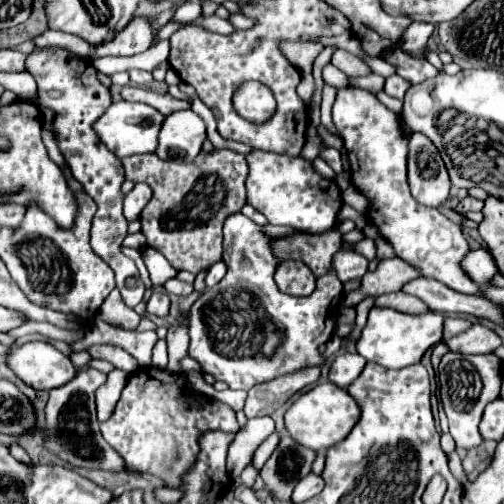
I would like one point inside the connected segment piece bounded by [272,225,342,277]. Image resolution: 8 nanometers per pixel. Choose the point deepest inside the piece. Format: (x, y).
(316, 250)

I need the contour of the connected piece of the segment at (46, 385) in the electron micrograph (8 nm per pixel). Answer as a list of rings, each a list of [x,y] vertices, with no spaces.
[[[28,341],[12,347],[6,355],[6,365],[16,377],[37,390],[62,387],[76,375],[72,361],[46,341]]]

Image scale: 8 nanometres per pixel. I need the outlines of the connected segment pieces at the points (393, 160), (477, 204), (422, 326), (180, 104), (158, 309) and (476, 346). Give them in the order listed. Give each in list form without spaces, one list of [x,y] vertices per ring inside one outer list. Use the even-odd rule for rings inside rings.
[[[349,87],[337,91],[332,107],[332,119],[348,151],[352,183],[362,195],[372,199],[372,207],[368,213],[370,221],[380,229],[380,233],[394,247],[394,251],[400,251],[400,257],[408,263],[412,263],[408,255],[416,255],[416,251],[420,251],[420,255],[416,255],[416,263],[412,265],[418,267],[423,277],[440,281],[457,292],[479,293],[479,286],[464,273],[460,265],[462,257],[468,253],[468,243],[460,225],[444,217],[436,207],[424,207],[422,203],[416,203],[416,199],[412,199],[407,177],[408,139],[402,137],[398,117],[386,105],[382,105],[373,94],[361,88]]]
[[[467,196],[459,202],[454,211],[457,213],[481,211],[482,207],[484,207],[484,201],[482,201],[482,199],[475,199],[471,196]]]
[[[372,307],[366,327],[362,329],[360,339],[356,341],[356,351],[372,363],[390,369],[402,369],[414,363],[420,363],[424,351],[442,339],[442,321],[444,315],[430,311],[424,315],[406,315],[388,307]]]
[[[154,93],[154,109],[158,109],[162,115],[170,115],[172,111],[178,111],[178,109],[190,109],[190,105],[186,101],[174,99],[172,95]]]
[[[152,293],[148,305],[146,305],[148,313],[158,315],[158,317],[166,317],[168,309],[170,309],[170,299],[166,293]]]
[[[474,323],[468,331],[464,331],[456,337],[452,337],[450,341],[446,341],[446,345],[454,353],[484,355],[484,353],[494,353],[502,345],[502,339],[492,329],[488,329],[480,323]]]

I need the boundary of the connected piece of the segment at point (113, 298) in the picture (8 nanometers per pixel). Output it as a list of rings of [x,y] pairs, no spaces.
[[[114,289],[112,295],[106,297],[98,315],[102,321],[110,323],[112,327],[120,327],[120,329],[128,329],[128,331],[134,331],[140,323],[140,315],[134,309],[126,307],[126,303],[120,299],[118,289]]]

